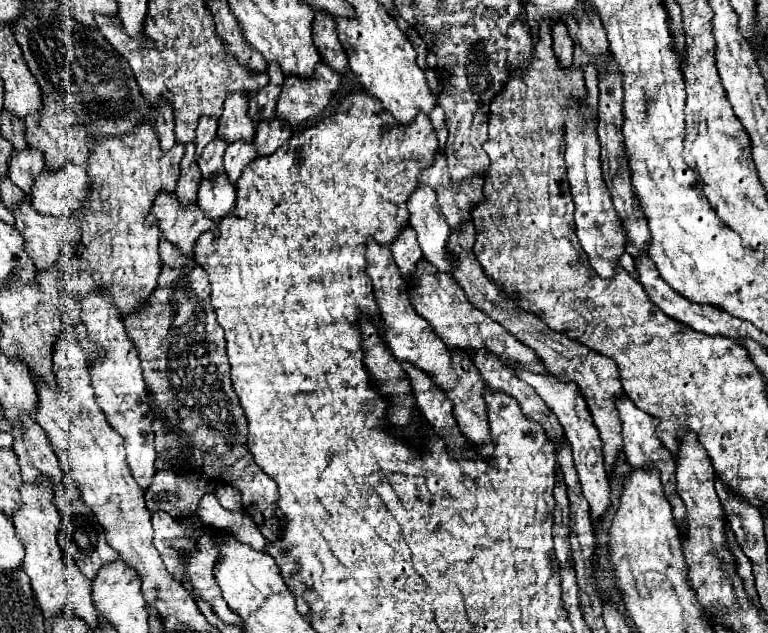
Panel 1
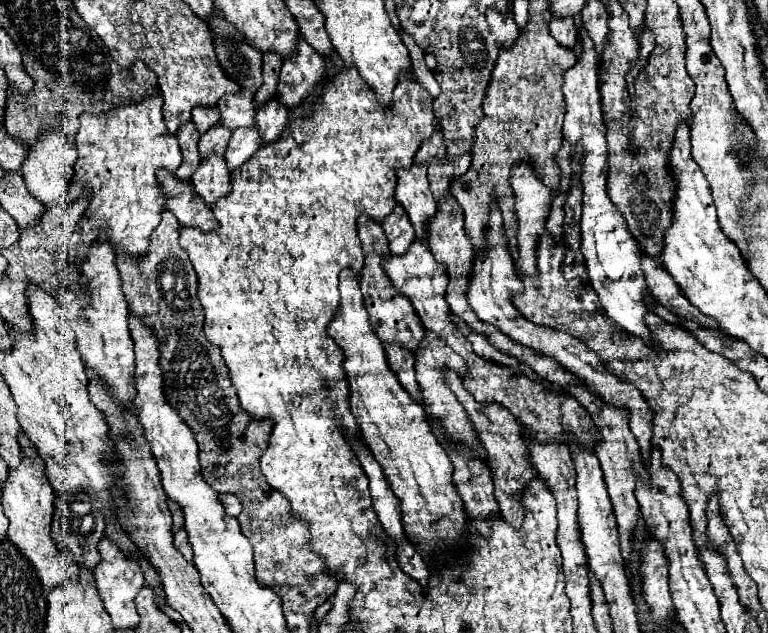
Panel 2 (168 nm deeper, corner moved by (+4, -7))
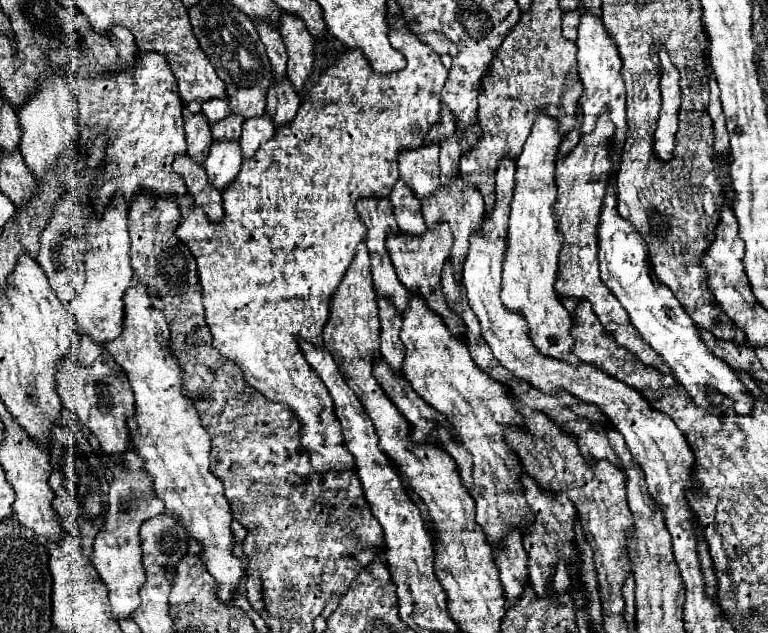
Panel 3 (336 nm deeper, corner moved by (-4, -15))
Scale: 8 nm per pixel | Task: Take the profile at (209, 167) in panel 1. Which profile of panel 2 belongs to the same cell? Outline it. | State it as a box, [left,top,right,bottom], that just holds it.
[199,125,231,159]

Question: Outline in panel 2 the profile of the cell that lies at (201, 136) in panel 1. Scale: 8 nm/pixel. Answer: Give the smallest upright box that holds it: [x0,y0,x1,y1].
[193,107,219,135]

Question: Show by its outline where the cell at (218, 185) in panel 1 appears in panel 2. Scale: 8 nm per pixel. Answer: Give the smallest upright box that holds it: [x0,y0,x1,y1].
[191,155,231,207]

